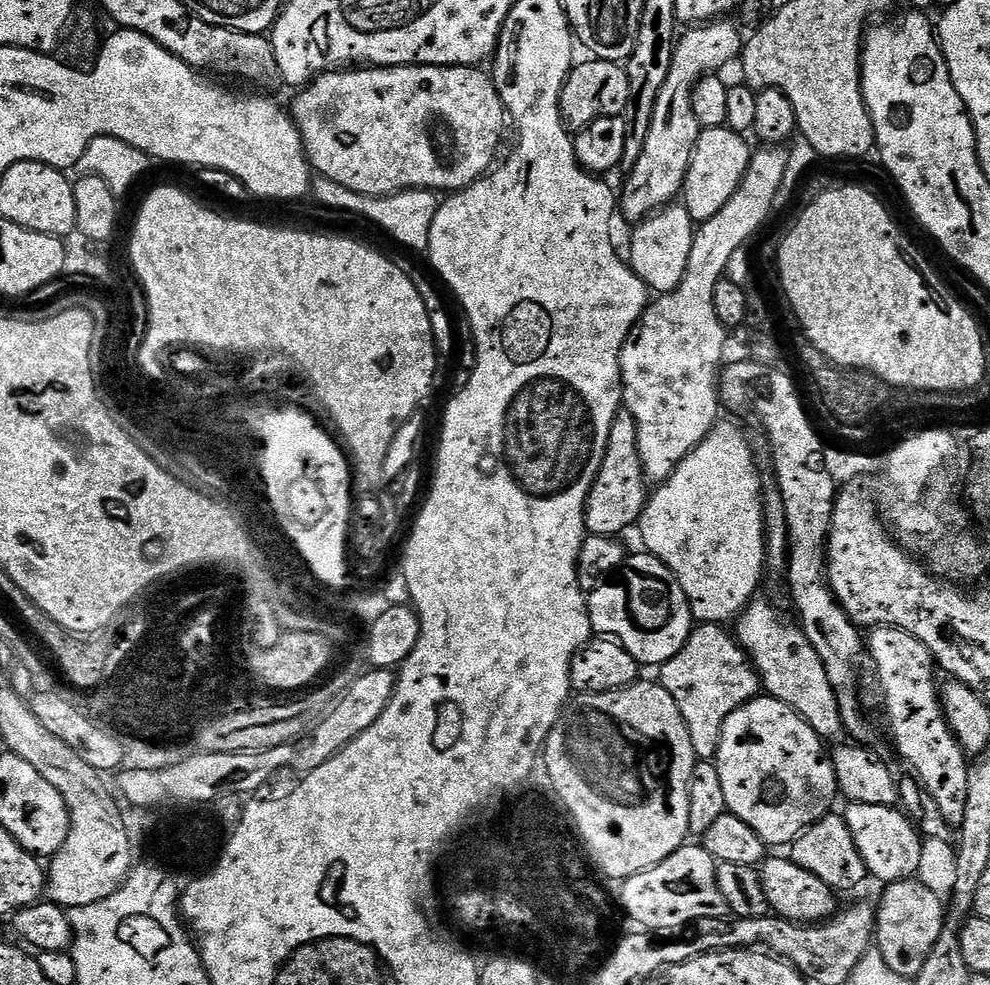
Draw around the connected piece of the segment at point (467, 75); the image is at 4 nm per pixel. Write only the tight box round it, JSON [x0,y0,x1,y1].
[290,64,506,196]

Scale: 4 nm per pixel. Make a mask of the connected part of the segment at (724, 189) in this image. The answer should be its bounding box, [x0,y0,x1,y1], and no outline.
[682,127,753,222]

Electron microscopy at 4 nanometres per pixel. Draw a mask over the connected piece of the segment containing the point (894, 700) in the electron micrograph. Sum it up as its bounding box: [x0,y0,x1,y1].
[866,625,969,828]

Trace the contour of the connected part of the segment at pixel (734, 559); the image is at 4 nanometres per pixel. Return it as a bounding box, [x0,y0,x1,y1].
[638,423,766,626]

